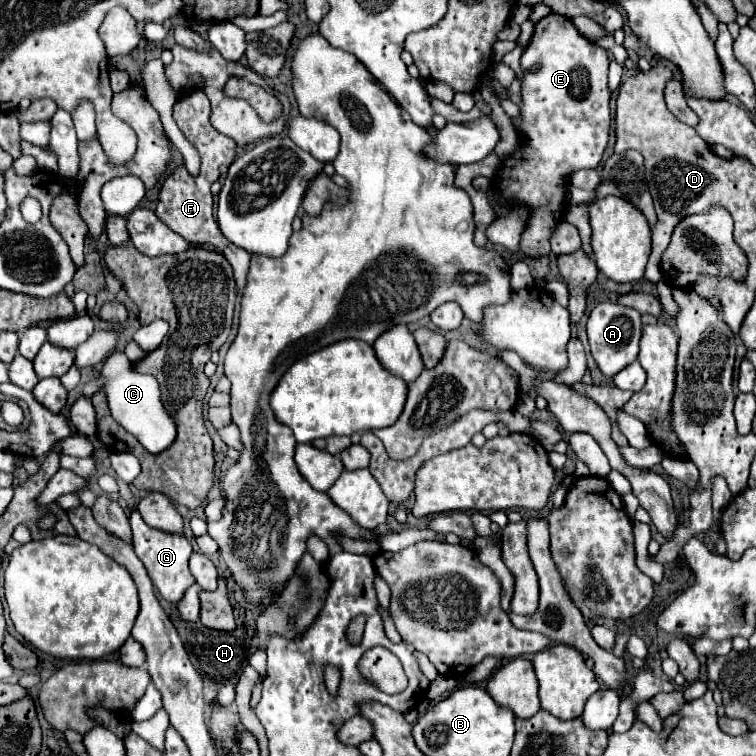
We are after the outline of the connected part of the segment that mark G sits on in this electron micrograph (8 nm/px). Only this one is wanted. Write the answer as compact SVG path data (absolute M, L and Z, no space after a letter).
M137 510L131 512L131 530L133 530L133 550L135 554L139 556L139 560L145 564L155 588L159 590L159 594L167 600L167 602L173 602L177 604L181 598L183 598L183 592L195 584L195 578L193 574L189 572L189 566L187 566L187 560L193 552L191 544L187 542L185 536L177 536L177 534L167 534L167 532L161 532L161 530L155 530L155 528L149 528L143 518L139 516Z

